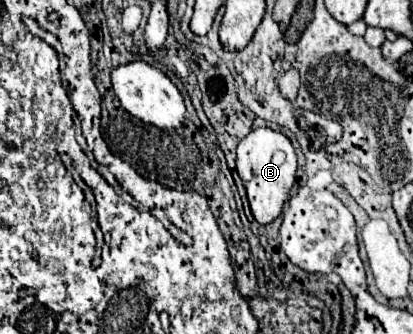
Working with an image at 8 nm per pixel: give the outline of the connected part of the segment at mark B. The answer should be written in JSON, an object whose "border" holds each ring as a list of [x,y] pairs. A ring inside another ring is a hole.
{"border":[[[268,127],[264,129],[252,129],[240,143],[238,143],[238,155],[236,155],[236,171],[244,183],[250,209],[254,219],[260,225],[272,223],[280,211],[282,205],[288,199],[290,187],[294,185],[296,175],[296,153],[290,143],[290,139],[284,133],[272,131]]]}

